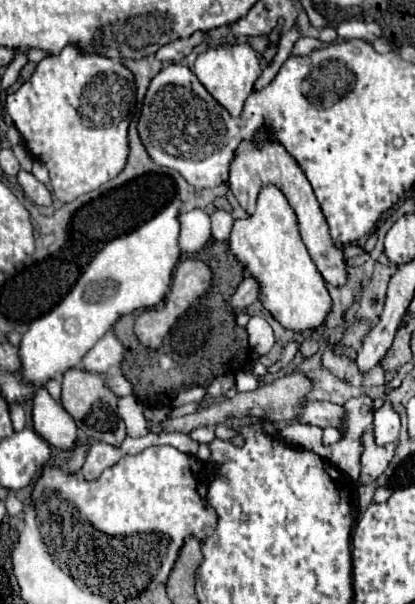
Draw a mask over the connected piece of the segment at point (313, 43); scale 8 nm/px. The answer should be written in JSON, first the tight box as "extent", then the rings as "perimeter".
{"extent":[292,36,330,56],"perimeter":[[[302,36],[302,38],[298,38],[298,42],[294,44],[292,54],[294,54],[294,56],[308,56],[310,52],[314,52],[314,50],[318,50],[318,48],[326,48],[326,46],[330,46],[330,44],[318,40],[318,38],[306,38],[306,36]]]}

